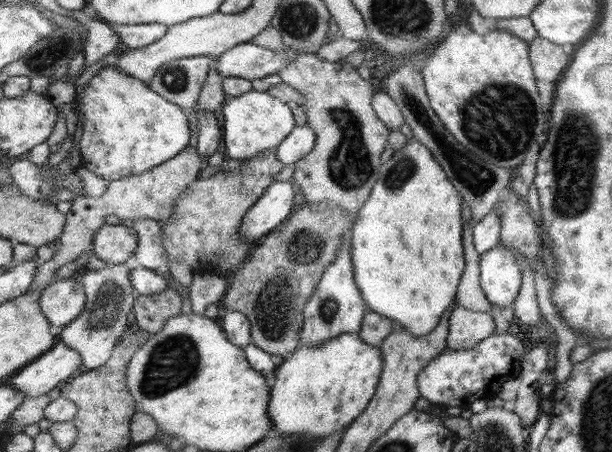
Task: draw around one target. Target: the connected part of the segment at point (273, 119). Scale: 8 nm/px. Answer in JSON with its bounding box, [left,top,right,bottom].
[223,91,296,162]

